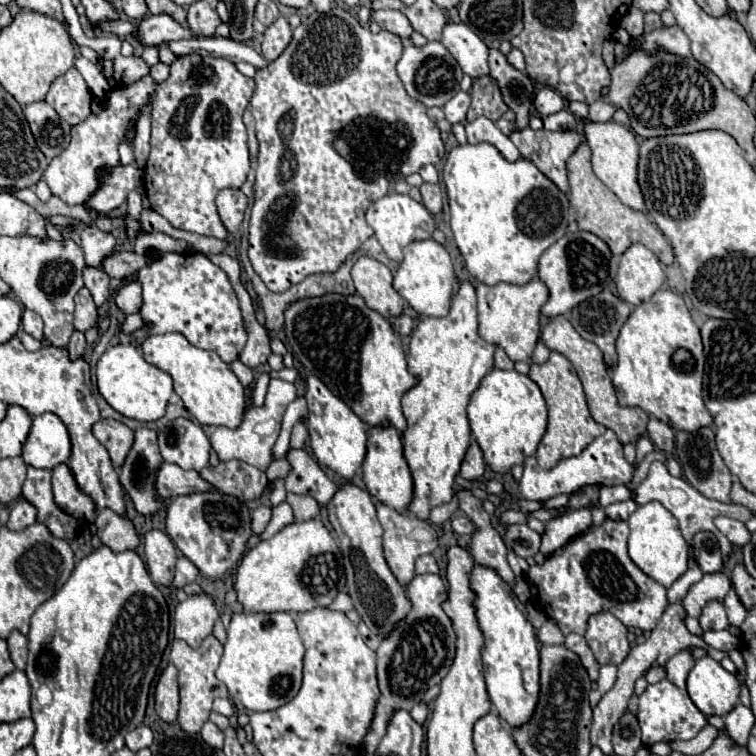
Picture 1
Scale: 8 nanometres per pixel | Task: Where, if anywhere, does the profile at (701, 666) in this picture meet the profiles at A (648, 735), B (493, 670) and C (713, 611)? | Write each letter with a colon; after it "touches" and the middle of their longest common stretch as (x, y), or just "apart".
A: touches (693, 703)
B: apart
C: apart

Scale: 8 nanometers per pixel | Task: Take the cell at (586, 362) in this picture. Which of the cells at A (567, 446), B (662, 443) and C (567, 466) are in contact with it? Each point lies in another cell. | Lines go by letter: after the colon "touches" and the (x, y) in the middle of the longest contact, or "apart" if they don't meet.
A: touches (582, 387)
B: touches (646, 426)
C: touches (615, 435)

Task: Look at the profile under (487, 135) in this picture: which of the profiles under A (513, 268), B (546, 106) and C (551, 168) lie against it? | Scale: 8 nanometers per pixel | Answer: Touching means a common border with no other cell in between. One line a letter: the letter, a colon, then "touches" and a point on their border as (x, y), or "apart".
A: touches (497, 150)
B: apart
C: touches (515, 146)

